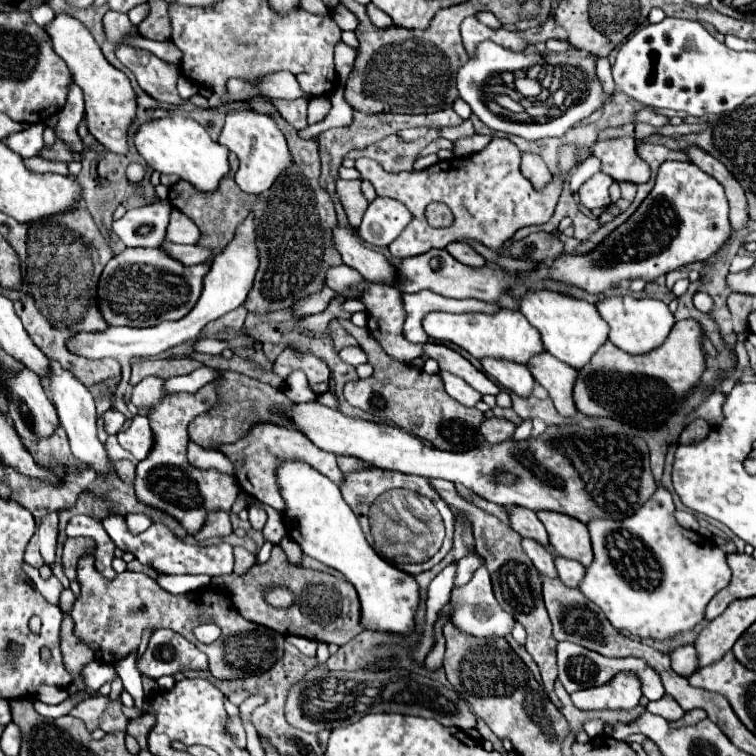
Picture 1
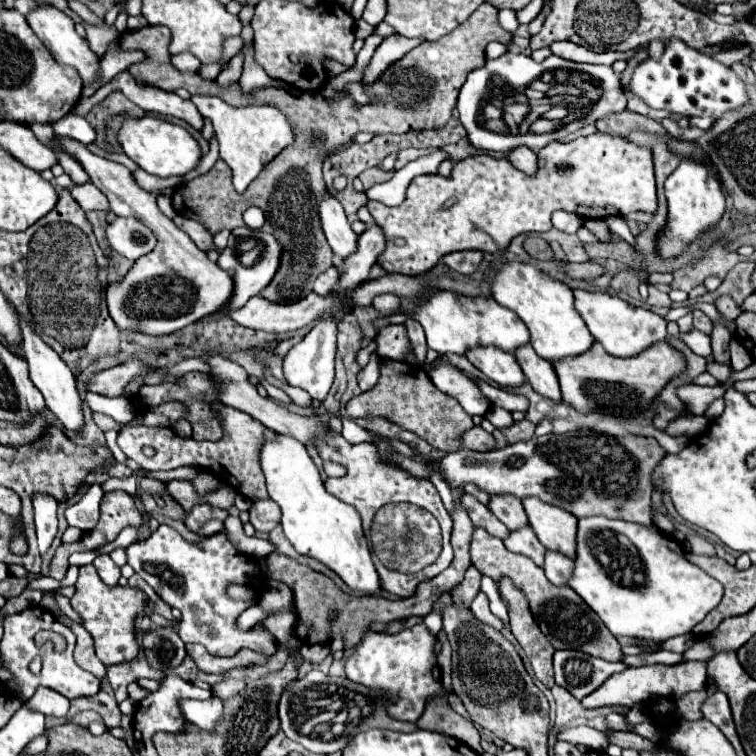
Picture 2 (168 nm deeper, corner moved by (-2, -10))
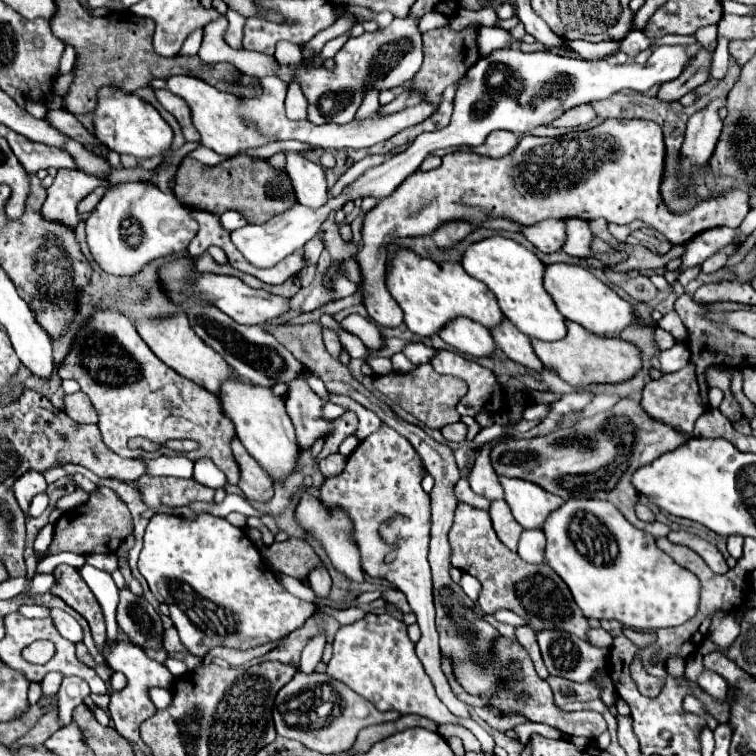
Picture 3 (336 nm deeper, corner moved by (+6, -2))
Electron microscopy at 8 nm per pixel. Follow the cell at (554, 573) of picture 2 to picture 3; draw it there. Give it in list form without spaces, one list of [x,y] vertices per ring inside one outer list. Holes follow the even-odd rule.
[[[524,531],[518,543],[518,555],[526,563],[540,565],[544,563],[544,533],[542,531]]]

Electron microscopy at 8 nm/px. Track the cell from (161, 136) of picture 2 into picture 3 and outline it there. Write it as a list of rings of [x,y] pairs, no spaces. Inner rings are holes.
[[[104,87],[100,91],[98,107],[94,111],[94,135],[110,149],[134,155],[136,159],[164,157],[172,153],[172,141],[174,141],[172,127],[160,117],[160,113],[150,103],[132,93],[116,91],[116,87]]]

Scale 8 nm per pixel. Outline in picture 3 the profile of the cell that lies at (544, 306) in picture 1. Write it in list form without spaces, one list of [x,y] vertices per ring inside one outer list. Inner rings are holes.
[[[490,237],[480,243],[474,243],[466,249],[462,267],[468,275],[482,281],[498,299],[498,305],[506,319],[510,319],[528,339],[540,341],[560,341],[566,335],[566,319],[560,315],[552,297],[544,287],[546,265],[520,243],[506,237]]]

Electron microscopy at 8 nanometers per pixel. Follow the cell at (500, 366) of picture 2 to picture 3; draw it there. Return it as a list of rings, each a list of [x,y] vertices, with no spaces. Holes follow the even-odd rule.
[[[454,319],[442,331],[440,337],[464,355],[490,357],[496,351],[494,339],[486,327],[470,319]]]

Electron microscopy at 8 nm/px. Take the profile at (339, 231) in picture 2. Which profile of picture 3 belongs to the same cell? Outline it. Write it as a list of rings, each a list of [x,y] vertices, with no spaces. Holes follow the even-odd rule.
[[[286,153],[286,173],[292,179],[296,199],[304,207],[310,209],[320,209],[328,201],[328,185],[326,185],[326,175],[324,169],[318,163],[308,161],[300,153]]]

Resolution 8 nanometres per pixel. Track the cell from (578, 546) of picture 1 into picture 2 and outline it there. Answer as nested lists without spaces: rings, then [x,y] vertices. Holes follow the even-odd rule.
[[[538,497],[522,499],[528,521],[546,549],[560,551],[572,559],[576,549],[576,523],[578,519],[562,507],[550,505]]]

